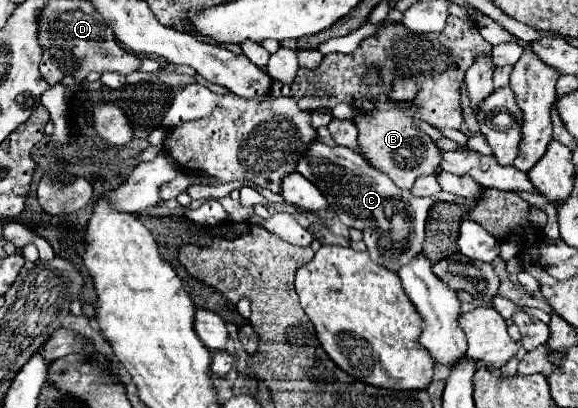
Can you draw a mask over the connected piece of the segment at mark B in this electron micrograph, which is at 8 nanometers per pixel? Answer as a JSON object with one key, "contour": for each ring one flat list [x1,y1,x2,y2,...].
{"contour":[[398,105,386,111,366,111,356,115,358,125,358,141,362,145,362,157,368,159,368,163,388,175,400,189,410,189,414,181,422,175,432,175,438,171,442,161,442,151,434,145,434,141,416,127,416,113,414,105]]}

